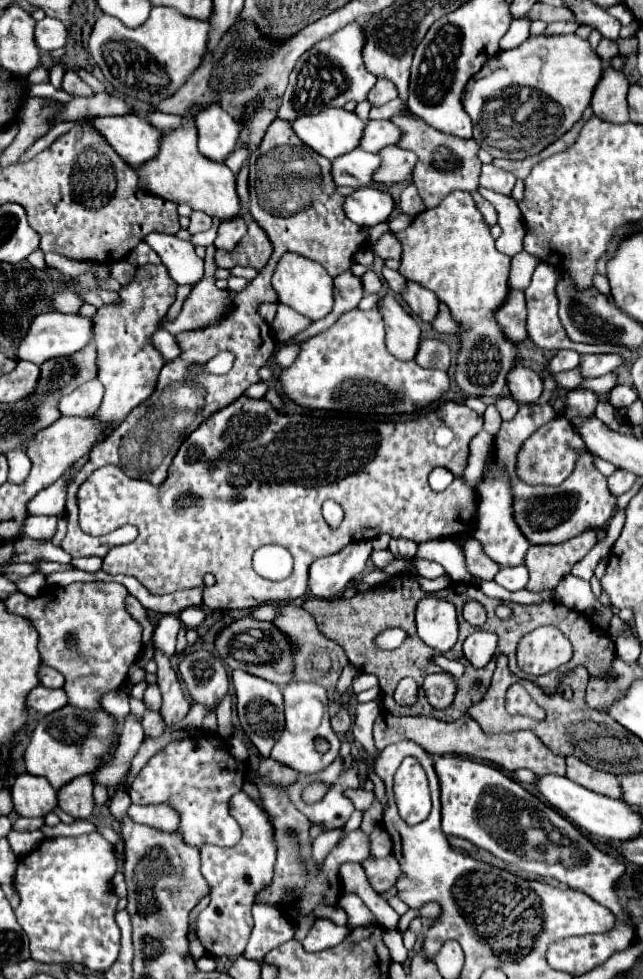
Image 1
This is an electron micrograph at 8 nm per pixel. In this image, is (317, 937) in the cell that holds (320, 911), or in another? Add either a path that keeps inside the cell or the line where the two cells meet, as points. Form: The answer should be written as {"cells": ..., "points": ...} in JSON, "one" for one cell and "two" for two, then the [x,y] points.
{"cells":"two","points":[[315,920],[331,919],[336,925],[339,925],[340,927],[346,926]]}

